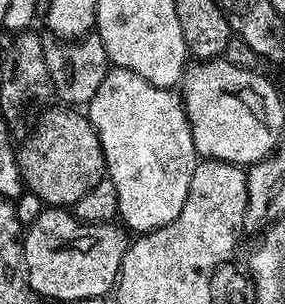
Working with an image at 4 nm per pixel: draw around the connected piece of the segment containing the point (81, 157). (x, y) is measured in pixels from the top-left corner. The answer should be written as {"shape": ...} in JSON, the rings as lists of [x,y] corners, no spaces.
{"shape":[[[61,108],[65,110],[49,110],[41,118],[41,123],[37,126],[37,131],[26,140],[25,143],[20,143],[19,149],[17,150],[17,168],[21,172],[21,181],[24,189],[28,193],[39,196],[39,200],[42,204],[49,208],[71,208],[79,200],[79,196],[83,196],[83,192],[91,192],[91,188],[95,188],[95,184],[99,184],[99,180],[106,177],[107,171],[105,168],[105,153],[101,147],[101,141],[97,135],[97,130],[89,123],[88,117],[84,113],[78,112],[73,108]]]}

